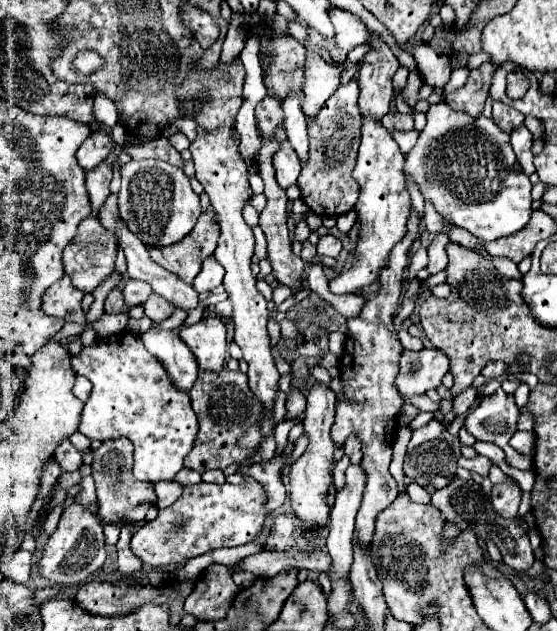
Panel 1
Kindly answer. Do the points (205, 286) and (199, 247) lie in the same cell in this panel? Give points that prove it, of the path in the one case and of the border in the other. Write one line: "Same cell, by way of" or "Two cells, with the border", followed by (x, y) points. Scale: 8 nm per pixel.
Two cells, with the border (192, 285), (193, 281), (195, 280), (195, 277), (203, 268), (203, 263), (209, 257), (214, 256)

